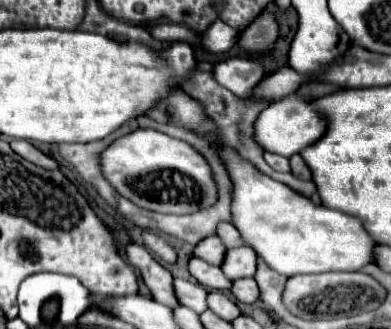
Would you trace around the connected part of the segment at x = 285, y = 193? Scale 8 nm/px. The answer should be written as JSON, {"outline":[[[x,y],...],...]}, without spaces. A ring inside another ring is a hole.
{"outline":[[[220,147],[219,157],[225,162],[231,178],[231,214],[245,244],[275,272],[283,276],[319,274],[319,272],[353,272],[371,262],[375,242],[363,230],[357,218],[339,210],[315,206],[309,198],[289,186],[253,170],[233,149]]]}

